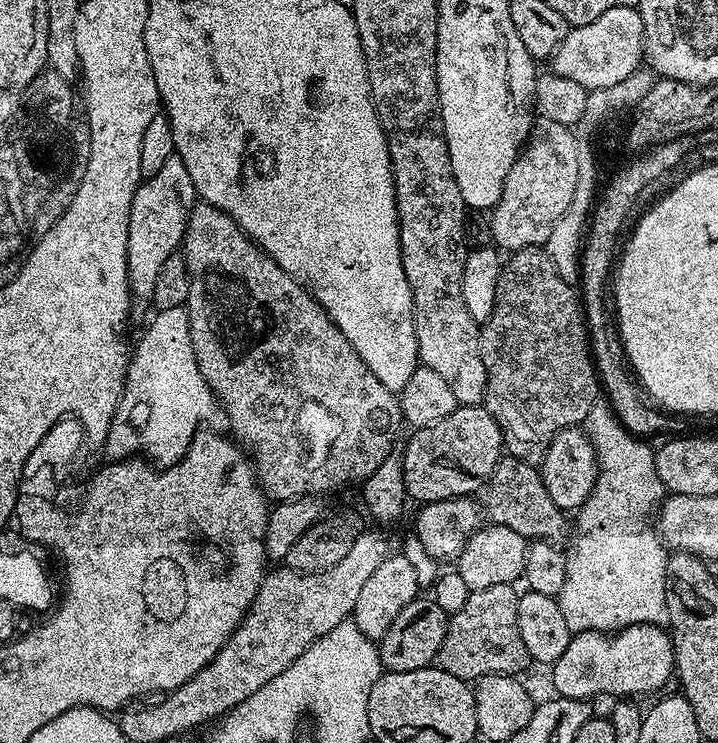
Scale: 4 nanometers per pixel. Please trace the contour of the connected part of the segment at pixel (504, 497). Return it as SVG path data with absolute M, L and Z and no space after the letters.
M515 458L501 459L494 474L482 489L482 512L491 523L510 526L514 534L522 534L529 541L546 540L560 542L570 532L570 524L564 521L565 513L546 494L546 486L540 477L539 467Z

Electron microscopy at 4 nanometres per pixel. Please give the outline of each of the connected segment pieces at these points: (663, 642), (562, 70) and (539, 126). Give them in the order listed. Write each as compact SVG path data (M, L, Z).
M635 624L620 632L582 631L573 635L565 652L551 665L552 686L561 699L590 700L596 694L636 696L662 687L673 675L674 650L669 633L655 624Z
M614 6L614 10L606 10L606 14L586 22L586 26L569 27L562 46L550 57L550 68L562 78L570 78L591 90L633 79L643 60L644 27L639 7Z
M540 118L533 123L520 155L510 166L510 174L506 174L502 198L490 210L492 244L497 249L508 248L509 253L514 253L520 248L542 246L550 238L550 230L574 199L580 146L575 131L562 122Z

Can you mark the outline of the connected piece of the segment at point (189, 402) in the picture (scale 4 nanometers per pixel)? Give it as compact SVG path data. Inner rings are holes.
M162 308L155 313L157 316L148 324L148 329L134 344L134 351L128 361L128 377L124 379L124 393L118 402L118 410L112 419L110 434L106 441L109 457L132 458L141 448L143 455L153 465L169 468L188 453L193 438L201 431L203 420L208 420L218 412L218 401L210 390L206 378L202 378L202 370L198 366L198 358L194 354L194 346L190 338L190 322L188 309Z

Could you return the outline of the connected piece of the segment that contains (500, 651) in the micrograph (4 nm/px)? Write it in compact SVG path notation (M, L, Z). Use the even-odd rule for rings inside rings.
M510 584L486 586L469 591L464 604L448 618L448 629L440 647L438 666L454 678L475 682L481 676L499 674L516 676L520 674L530 657L522 634L518 634L517 589Z

